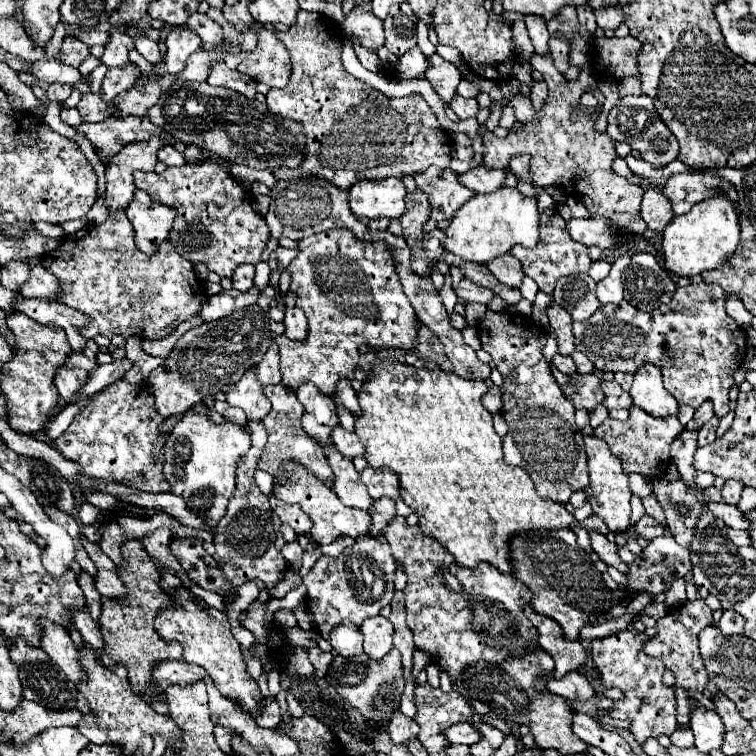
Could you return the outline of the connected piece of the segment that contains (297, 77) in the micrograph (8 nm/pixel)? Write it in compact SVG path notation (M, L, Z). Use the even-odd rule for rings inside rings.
M299 11L297 25L289 27L287 33L277 31L273 24L266 24L265 29L275 33L277 39L285 43L293 69L295 69L285 87L269 90L267 107L271 109L271 113L299 123L303 127L305 139L307 139L301 165L295 169L277 169L273 173L275 179L297 179L297 177L311 175L311 177L327 179L341 191L349 191L361 179L375 181L375 179L387 177L387 175L395 175L401 179L405 175L421 173L429 165L449 165L443 159L451 159L453 139L447 131L441 129L441 125L433 117L433 111L429 109L429 105L425 103L425 99L419 93L407 95L407 99L389 99L389 97L381 95L379 91L371 89L367 83L355 79L353 75L349 75L343 69L341 59L339 59L343 33L341 33L341 27L337 21L333 21L321 13Z

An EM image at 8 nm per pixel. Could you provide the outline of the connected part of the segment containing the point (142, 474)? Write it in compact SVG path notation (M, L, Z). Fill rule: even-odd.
M115 381L77 413L67 431L55 439L55 445L65 459L81 465L85 477L97 481L137 483L139 491L163 493L169 491L169 485L161 473L165 443L165 439L159 437L161 421L163 417L155 411L155 401L147 385Z

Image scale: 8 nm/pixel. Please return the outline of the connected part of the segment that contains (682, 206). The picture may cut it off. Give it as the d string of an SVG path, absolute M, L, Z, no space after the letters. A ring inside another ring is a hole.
M687 171L687 173L673 175L667 179L663 189L665 189L663 195L671 201L675 215L683 215L695 203L715 195L725 195L735 207L739 207L735 185L709 171Z

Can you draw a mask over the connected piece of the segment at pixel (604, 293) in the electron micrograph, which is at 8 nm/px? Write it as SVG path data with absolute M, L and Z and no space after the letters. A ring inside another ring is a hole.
M625 253L623 257L619 257L613 267L611 273L597 283L597 295L601 305L605 303L621 303L623 301L623 283L621 283L621 273L625 271L625 267L629 265L629 255Z

